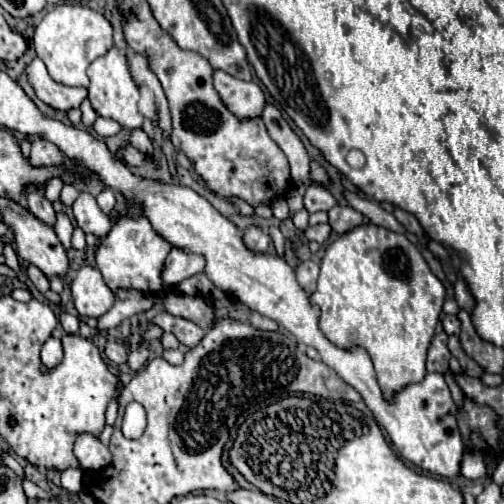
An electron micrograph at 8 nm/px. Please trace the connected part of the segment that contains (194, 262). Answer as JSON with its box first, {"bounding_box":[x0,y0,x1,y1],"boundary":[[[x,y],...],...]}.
{"bounding_box":[162,247,204,287],"boundary":[[[174,247],[168,255],[168,259],[164,261],[164,271],[162,271],[164,287],[176,287],[184,279],[188,279],[200,271],[204,271],[204,257],[202,255],[184,253]]]}

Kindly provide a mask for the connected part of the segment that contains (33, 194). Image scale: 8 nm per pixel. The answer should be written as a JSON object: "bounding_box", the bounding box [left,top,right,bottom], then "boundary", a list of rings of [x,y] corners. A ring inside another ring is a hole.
{"bounding_box":[22,185,56,225],"boundary":[[[26,185],[22,191],[22,199],[30,213],[34,213],[40,221],[54,225],[56,213],[52,209],[52,203],[44,197],[44,185]]]}

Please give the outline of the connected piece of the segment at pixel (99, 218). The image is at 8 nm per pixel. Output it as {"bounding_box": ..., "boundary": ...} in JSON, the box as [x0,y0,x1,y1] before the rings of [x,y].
{"bounding_box":[72,191,112,237],"boundary":[[[82,191],[78,195],[78,199],[74,201],[72,209],[74,209],[76,223],[84,233],[92,233],[96,237],[104,237],[110,231],[110,227],[112,227],[110,217],[102,213],[102,209],[98,207],[96,199],[90,193]]]}

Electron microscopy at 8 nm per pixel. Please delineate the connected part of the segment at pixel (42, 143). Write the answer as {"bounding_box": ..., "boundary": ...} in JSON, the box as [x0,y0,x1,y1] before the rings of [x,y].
{"bounding_box":[30,139,64,167],"boundary":[[[32,139],[32,153],[30,153],[30,165],[32,167],[60,167],[64,163],[62,153],[58,147],[46,139]]]}

